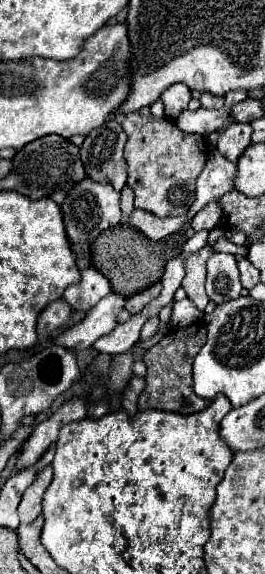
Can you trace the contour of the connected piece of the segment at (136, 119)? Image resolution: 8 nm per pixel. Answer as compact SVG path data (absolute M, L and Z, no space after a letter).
M142 108L130 114L118 112L114 120L128 134L124 158L128 162L128 186L136 196L134 206L152 212L158 218L188 212L194 202L194 184L208 160L204 136L180 132L178 126L168 118L152 118L150 108Z

